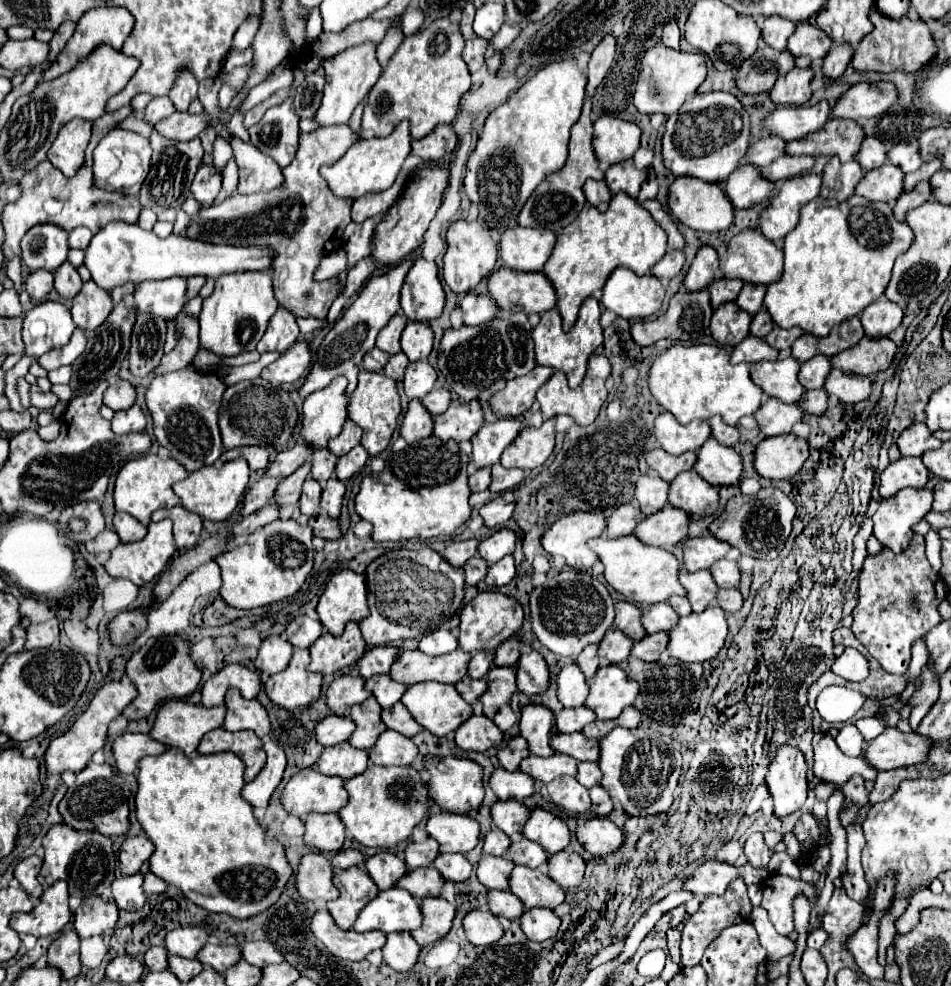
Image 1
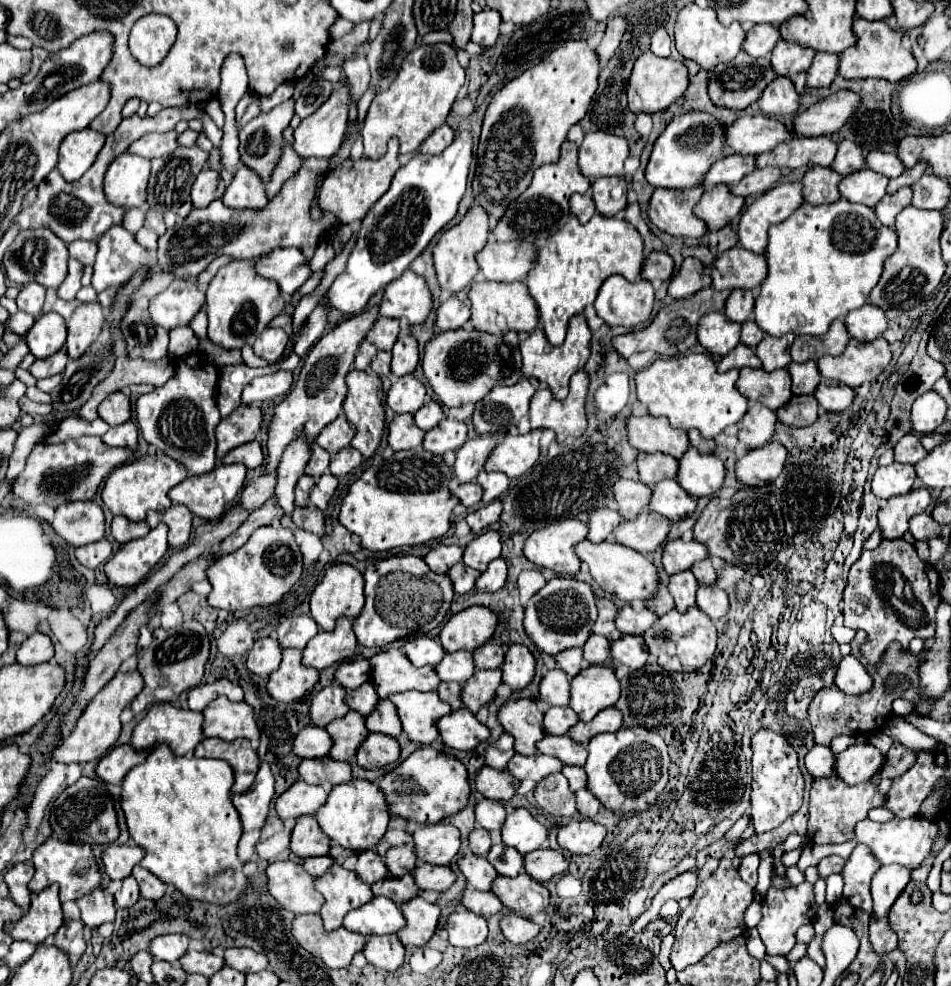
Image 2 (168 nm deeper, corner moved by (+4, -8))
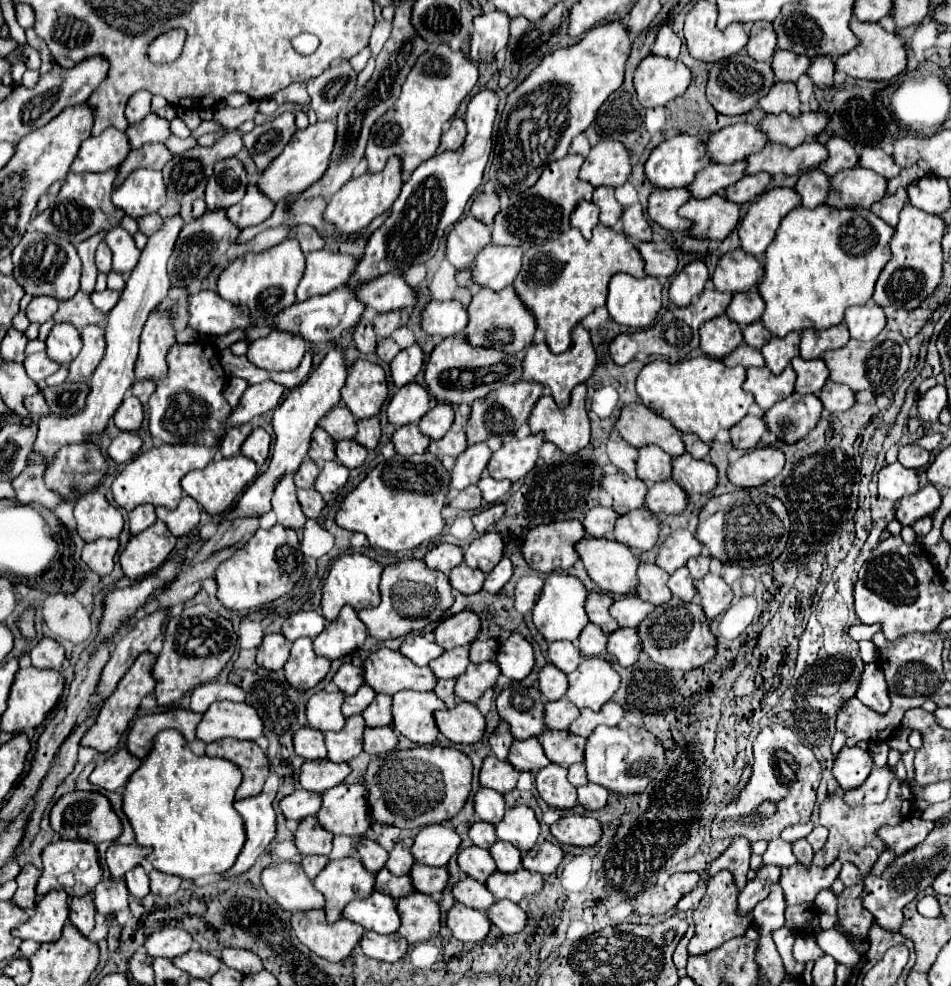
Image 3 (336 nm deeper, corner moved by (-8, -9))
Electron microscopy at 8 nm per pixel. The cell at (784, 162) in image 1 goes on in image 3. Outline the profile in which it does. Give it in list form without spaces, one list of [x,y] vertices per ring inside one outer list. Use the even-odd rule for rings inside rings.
[[[768,173],[746,175],[740,181],[736,181],[736,185],[730,185],[728,189],[724,189],[724,197],[734,203],[748,203],[748,201],[754,201],[758,195],[762,195],[768,183],[770,183]]]

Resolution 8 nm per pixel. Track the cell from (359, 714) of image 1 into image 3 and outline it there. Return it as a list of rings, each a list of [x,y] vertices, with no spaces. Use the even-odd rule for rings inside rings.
[[[352,715],[346,719],[342,731],[326,733],[326,749],[328,759],[334,763],[346,763],[362,753],[362,733],[364,733],[364,719],[362,715]]]

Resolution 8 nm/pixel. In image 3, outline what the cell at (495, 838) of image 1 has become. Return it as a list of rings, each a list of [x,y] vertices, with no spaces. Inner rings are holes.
[[[484,821],[474,823],[474,825],[468,829],[468,835],[470,835],[472,843],[474,843],[476,847],[482,847],[482,849],[490,849],[490,845],[496,841],[494,827],[492,827],[490,823],[484,823]]]

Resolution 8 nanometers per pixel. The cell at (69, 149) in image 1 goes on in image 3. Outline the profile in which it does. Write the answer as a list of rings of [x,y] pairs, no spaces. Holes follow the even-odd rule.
[[[104,129],[98,137],[88,137],[70,167],[72,173],[102,173],[118,167],[130,153],[128,137],[118,129]]]

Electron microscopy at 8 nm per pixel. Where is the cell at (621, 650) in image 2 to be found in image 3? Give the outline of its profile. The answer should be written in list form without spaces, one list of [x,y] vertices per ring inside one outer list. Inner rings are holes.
[[[616,629],[608,635],[606,651],[618,659],[622,667],[632,667],[640,655],[640,637],[636,629]]]

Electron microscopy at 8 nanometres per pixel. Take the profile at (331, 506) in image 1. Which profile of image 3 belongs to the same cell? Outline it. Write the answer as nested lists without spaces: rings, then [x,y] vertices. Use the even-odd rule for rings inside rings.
[[[336,459],[326,461],[314,483],[314,489],[322,495],[330,495],[330,493],[338,491],[346,483],[346,479],[348,479],[348,469],[342,463],[338,463]]]

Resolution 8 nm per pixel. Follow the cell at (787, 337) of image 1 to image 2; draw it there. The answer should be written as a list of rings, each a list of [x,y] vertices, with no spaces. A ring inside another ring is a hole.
[[[786,334],[780,338],[764,336],[764,340],[754,350],[756,356],[764,364],[764,370],[772,372],[776,368],[786,368],[792,362],[792,358],[790,358],[792,342],[794,342],[794,334]]]

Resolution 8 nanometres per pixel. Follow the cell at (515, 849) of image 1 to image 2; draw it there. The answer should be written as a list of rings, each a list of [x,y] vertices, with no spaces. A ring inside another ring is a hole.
[[[496,844],[486,858],[502,876],[518,876],[520,872],[524,872],[524,854],[516,852],[516,848]]]

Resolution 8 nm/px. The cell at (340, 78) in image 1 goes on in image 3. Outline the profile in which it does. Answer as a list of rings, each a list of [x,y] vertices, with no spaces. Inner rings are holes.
[[[332,121],[314,123],[314,125],[308,125],[306,129],[298,129],[294,133],[294,137],[290,139],[290,143],[284,147],[284,151],[260,173],[256,187],[272,203],[286,199],[288,195],[302,193],[308,185],[316,183],[324,175],[324,171],[328,169],[328,161],[330,161],[330,153],[334,149],[334,141],[336,141],[336,125]]]

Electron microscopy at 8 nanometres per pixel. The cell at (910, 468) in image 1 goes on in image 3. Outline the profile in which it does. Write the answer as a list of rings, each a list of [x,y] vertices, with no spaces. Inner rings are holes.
[[[898,461],[878,471],[878,495],[890,501],[898,501],[904,495],[918,491],[918,475],[914,469],[902,467]]]

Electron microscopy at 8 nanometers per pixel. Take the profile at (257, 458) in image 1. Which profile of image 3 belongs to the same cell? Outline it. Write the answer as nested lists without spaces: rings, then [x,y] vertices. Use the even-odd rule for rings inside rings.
[[[256,427],[244,441],[242,455],[256,461],[256,465],[262,465],[268,459],[268,451],[270,451],[270,435],[262,427]]]

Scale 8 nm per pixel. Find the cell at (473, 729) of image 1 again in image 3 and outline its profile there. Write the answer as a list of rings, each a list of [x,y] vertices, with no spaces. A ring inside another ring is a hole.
[[[458,701],[452,709],[434,713],[440,733],[452,743],[478,743],[484,735],[484,715],[476,705]]]

